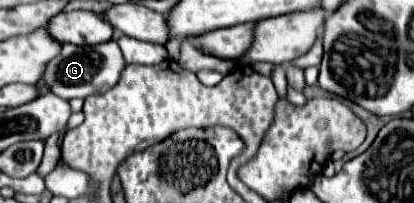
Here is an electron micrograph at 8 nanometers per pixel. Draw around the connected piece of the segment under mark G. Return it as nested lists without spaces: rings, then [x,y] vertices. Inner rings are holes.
[[[115,40],[97,44],[97,46],[65,44],[61,48],[61,54],[55,56],[53,60],[49,60],[49,64],[45,66],[43,82],[53,94],[57,94],[65,100],[87,98],[91,94],[107,92],[111,86],[115,86],[123,68],[125,68],[125,60],[123,60],[123,54]]]

